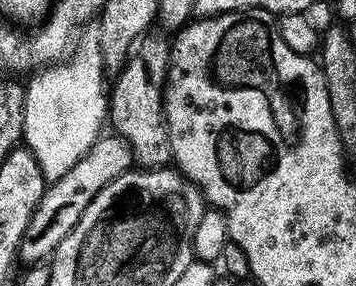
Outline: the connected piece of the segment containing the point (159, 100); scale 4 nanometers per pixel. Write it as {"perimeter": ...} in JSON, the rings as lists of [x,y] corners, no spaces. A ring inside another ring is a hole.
{"perimeter":[[[146,33],[137,40],[126,63],[116,72],[107,91],[107,119],[112,130],[124,139],[141,169],[170,166],[173,154],[165,124],[165,78],[169,72],[170,40],[164,34]]]}

